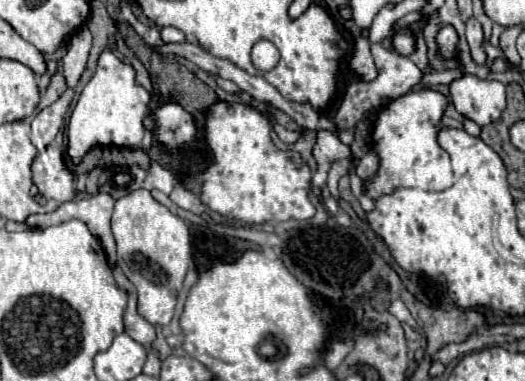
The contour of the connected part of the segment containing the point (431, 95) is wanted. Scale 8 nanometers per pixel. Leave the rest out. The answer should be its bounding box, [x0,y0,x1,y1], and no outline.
[363,88,453,200]

